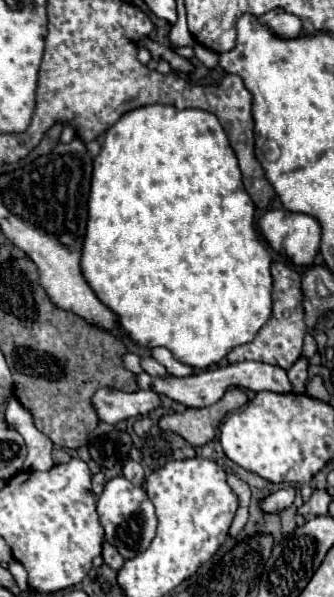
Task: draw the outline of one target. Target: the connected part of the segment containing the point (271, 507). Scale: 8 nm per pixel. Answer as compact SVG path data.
M283 488L283 490L277 490L271 496L267 496L261 502L261 506L265 512L281 512L283 508L291 506L293 500L295 500L295 488Z

